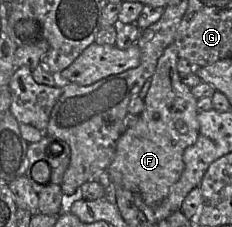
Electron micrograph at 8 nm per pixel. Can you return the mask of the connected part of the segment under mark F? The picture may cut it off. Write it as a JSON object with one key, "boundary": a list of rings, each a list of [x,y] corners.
{"boundary":[[[174,43],[164,49],[150,78],[151,85],[143,100],[144,110],[139,114],[137,122],[128,127],[118,139],[115,157],[107,170],[112,184],[122,186],[132,193],[140,193],[145,204],[149,206],[160,204],[169,195],[183,172],[184,150],[196,142],[199,133],[197,99],[191,93],[191,88],[180,80],[177,71],[178,58]]]}

